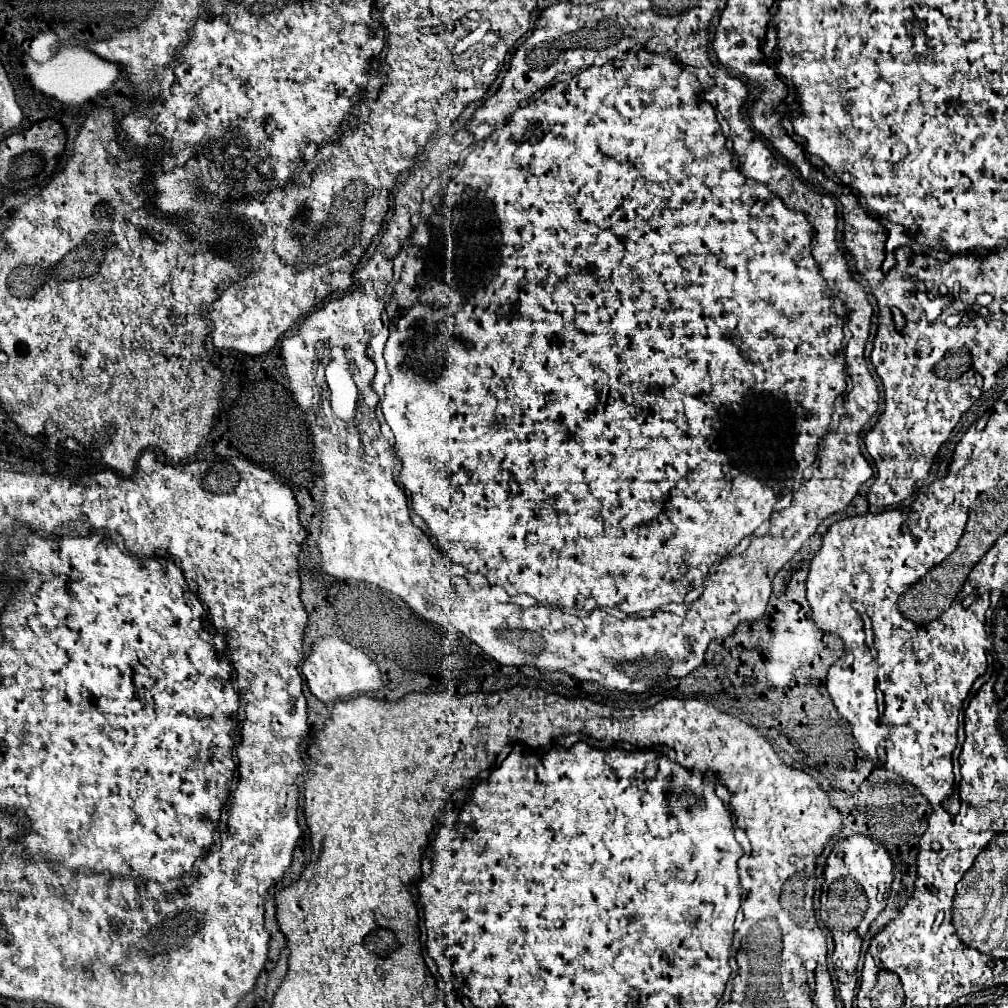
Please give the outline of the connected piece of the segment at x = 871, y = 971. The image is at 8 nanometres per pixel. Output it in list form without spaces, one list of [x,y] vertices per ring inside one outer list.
[[[864,964],[862,968],[862,984],[860,984],[860,992],[866,990],[866,996],[868,996],[868,990],[872,988],[876,976],[878,976],[878,964]]]

